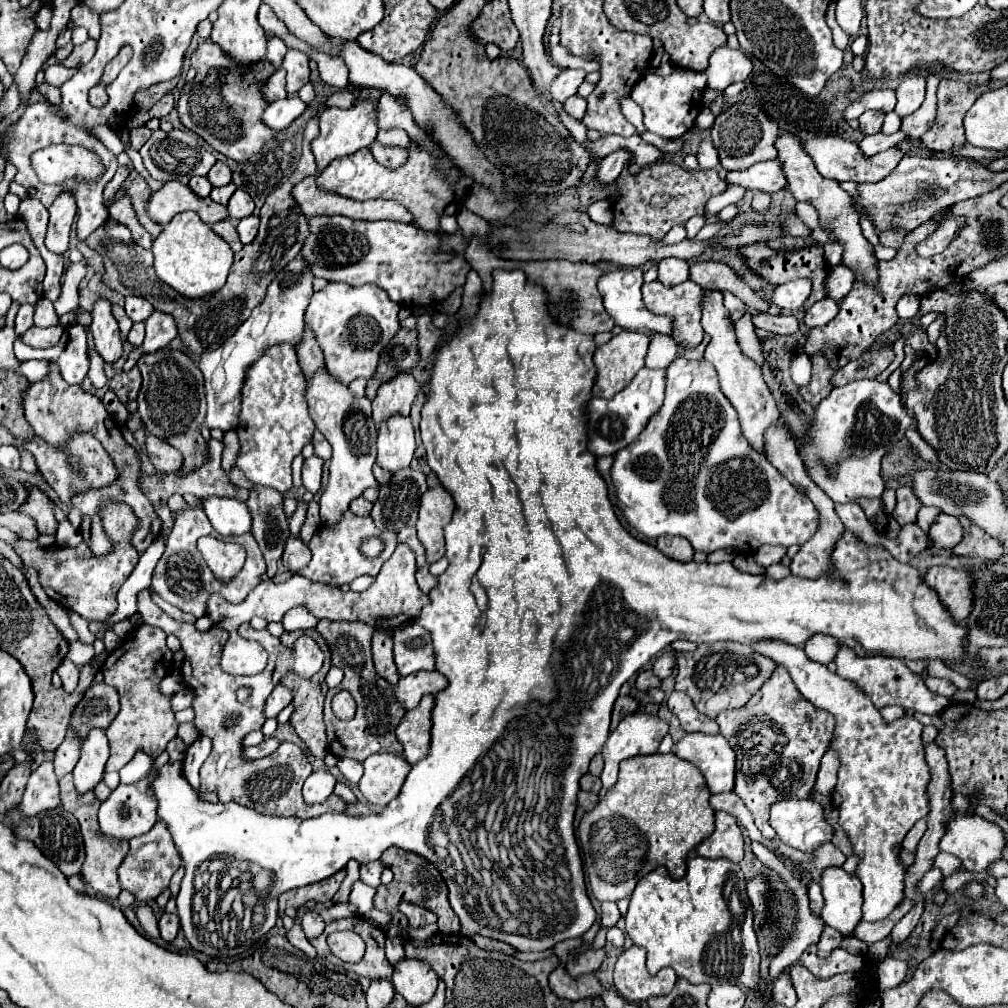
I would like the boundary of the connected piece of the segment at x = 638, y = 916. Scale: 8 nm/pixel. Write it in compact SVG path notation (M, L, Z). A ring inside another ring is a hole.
M689 856L689 872L681 880L673 880L665 866L659 866L637 882L631 894L629 912L625 916L629 938L647 950L647 970L657 974L661 968L673 968L679 978L691 984L739 984L757 988L759 982L759 944L753 930L753 908L747 896L747 882L739 868L729 860L707 860Z

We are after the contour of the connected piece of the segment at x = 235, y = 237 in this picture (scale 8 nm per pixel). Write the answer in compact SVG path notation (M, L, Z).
M221 220L221 222L213 224L213 230L231 246L233 252L239 252L239 250L243 248L243 244L241 244L241 240L239 240L239 234L237 234L235 224L237 224L237 222L233 222L233 220Z

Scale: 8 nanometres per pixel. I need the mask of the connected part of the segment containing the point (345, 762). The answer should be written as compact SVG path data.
M350 758L338 759L336 766L350 783L357 784L363 775L362 763Z

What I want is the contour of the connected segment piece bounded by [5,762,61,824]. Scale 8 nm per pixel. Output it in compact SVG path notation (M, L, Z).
M43 762L35 772L31 772L31 778L27 782L21 812L9 812L5 822L17 824L23 816L35 816L43 810L53 810L61 804L59 798L59 786L57 776L53 772L53 762Z

